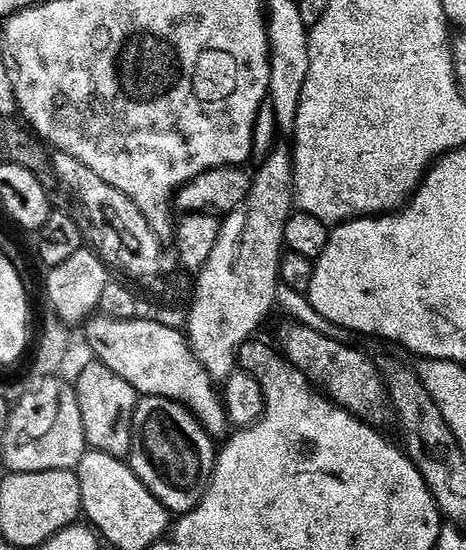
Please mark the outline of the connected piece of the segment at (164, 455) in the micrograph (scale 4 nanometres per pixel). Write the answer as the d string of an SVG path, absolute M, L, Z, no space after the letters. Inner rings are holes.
M141 396L133 415L133 445L127 463L171 514L184 514L201 503L203 485L213 474L215 444L197 417L174 400Z

